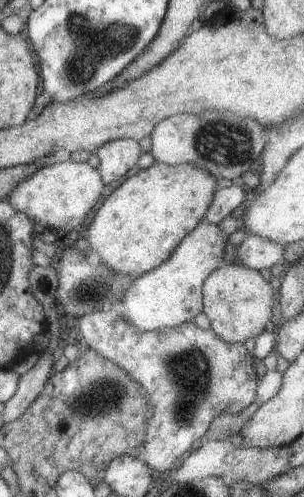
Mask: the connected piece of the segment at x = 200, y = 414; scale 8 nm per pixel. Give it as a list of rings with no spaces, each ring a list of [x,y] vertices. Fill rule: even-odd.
[[[118,309],[89,313],[73,321],[79,328],[79,335],[88,347],[104,359],[121,367],[144,387],[152,417],[146,425],[142,460],[148,467],[162,473],[174,467],[201,442],[212,419],[220,413],[236,415],[255,401],[256,382],[259,380],[252,366],[252,355],[242,343],[224,343],[211,329],[200,329],[193,321],[181,323],[170,329],[136,331],[120,317]]]

